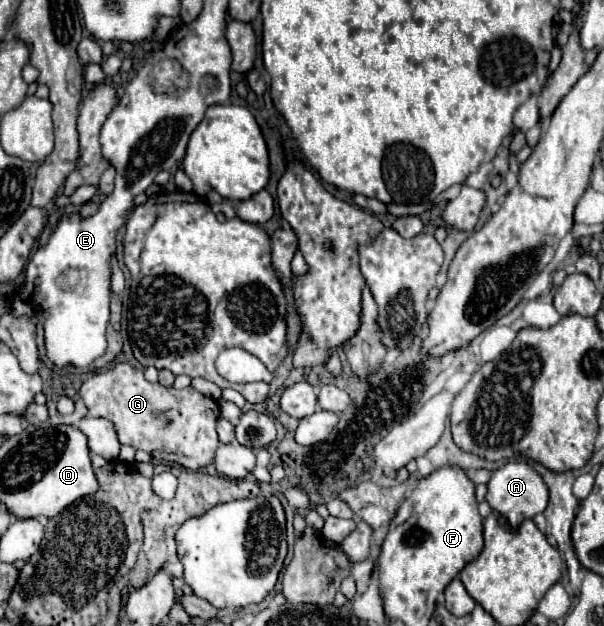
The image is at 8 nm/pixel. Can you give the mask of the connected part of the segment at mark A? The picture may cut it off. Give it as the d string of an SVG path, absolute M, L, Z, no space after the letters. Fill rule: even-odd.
M510 462L492 474L492 478L488 482L486 502L512 528L518 528L526 518L534 518L536 514L544 512L544 508L548 504L548 488L542 482L542 478L526 462Z

